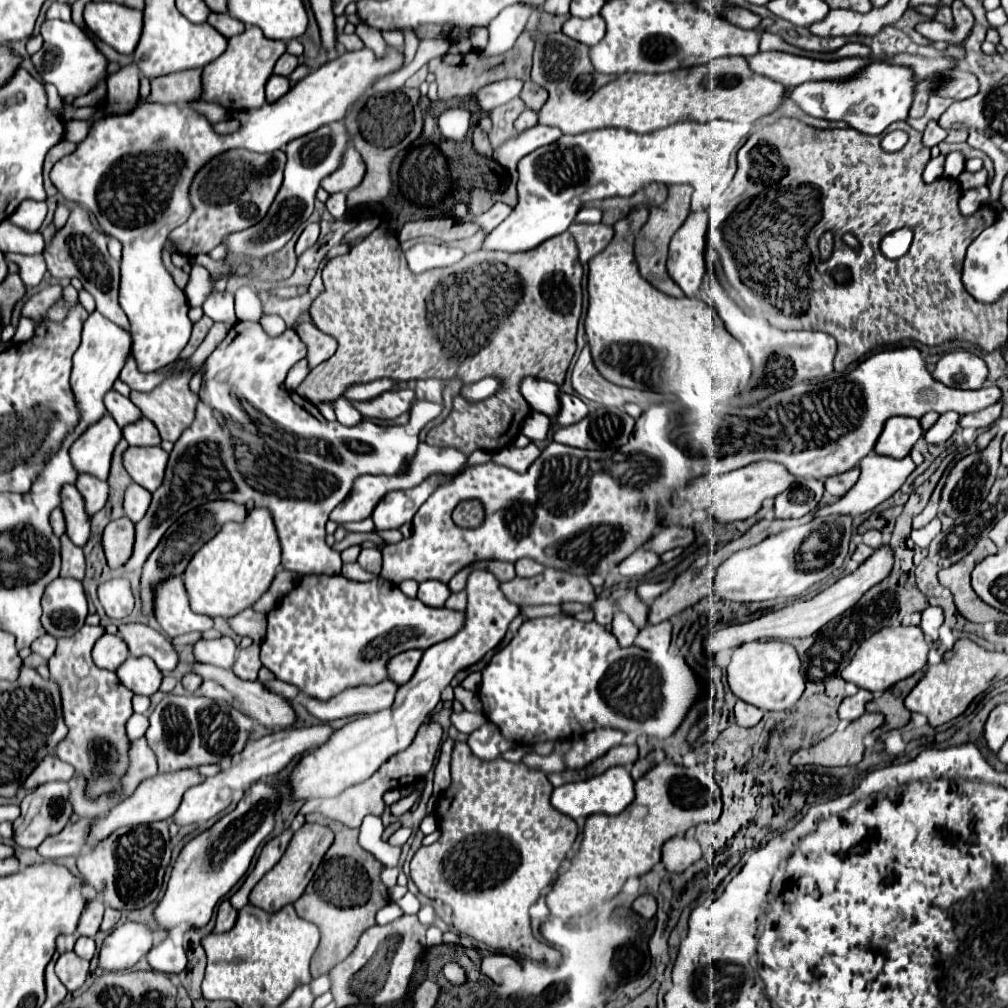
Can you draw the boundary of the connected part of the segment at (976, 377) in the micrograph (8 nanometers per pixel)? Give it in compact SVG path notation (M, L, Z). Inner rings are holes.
M951 351L943 355L933 377L947 387L981 389L987 379L987 363L971 351Z

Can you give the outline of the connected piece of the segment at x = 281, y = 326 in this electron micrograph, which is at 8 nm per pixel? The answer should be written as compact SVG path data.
M263 315L263 317L259 319L259 323L261 323L263 331L265 331L267 335L271 335L271 337L277 337L277 335L281 335L281 333L287 329L285 321L283 321L281 317L277 317L277 315Z

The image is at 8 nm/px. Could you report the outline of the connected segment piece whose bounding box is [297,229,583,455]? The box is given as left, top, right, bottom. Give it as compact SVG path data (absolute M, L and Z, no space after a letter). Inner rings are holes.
M375 229L353 245L347 255L333 257L323 269L325 291L313 301L309 311L315 325L337 341L337 351L309 371L305 381L297 387L297 395L317 405L325 397L341 397L351 383L367 383L383 377L393 381L459 377L463 383L475 383L487 375L501 375L507 379L503 393L495 393L479 405L477 401L473 403L457 395L449 417L433 427L425 441L435 447L455 447L465 455L471 455L475 449L499 451L509 447L531 411L529 403L519 395L519 383L525 377L547 379L557 385L563 385L565 381L567 367L575 353L575 333L581 317L581 277L583 267L577 257L577 245L569 233L551 237L531 251L475 251L451 267L415 275L407 267L395 235Z

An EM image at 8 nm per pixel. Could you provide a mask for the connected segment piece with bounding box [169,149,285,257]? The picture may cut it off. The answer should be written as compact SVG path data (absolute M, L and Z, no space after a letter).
M225 151L219 159L211 159L191 183L191 205L193 211L187 223L175 227L169 239L175 243L177 251L185 257L195 257L199 253L209 253L217 247L223 235L247 229L263 219L269 205L273 203L281 181L283 181L285 153L273 151L267 155L255 155L253 151Z

